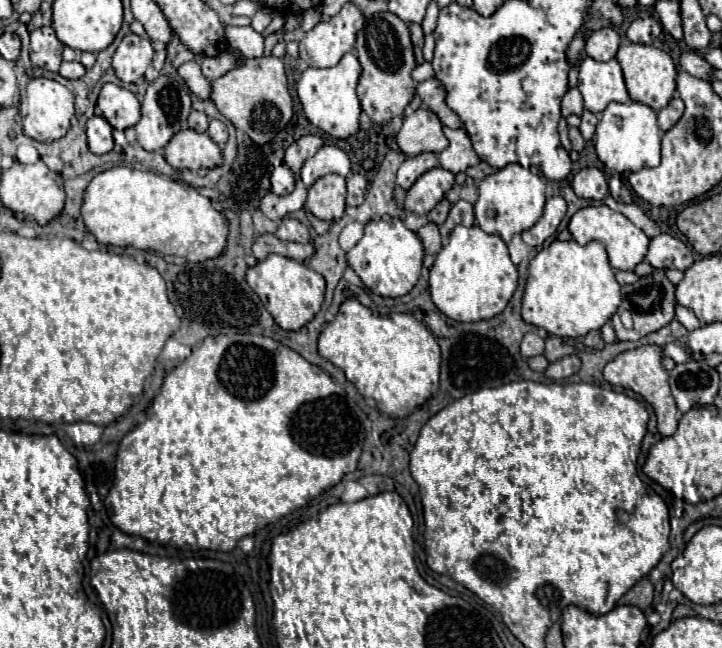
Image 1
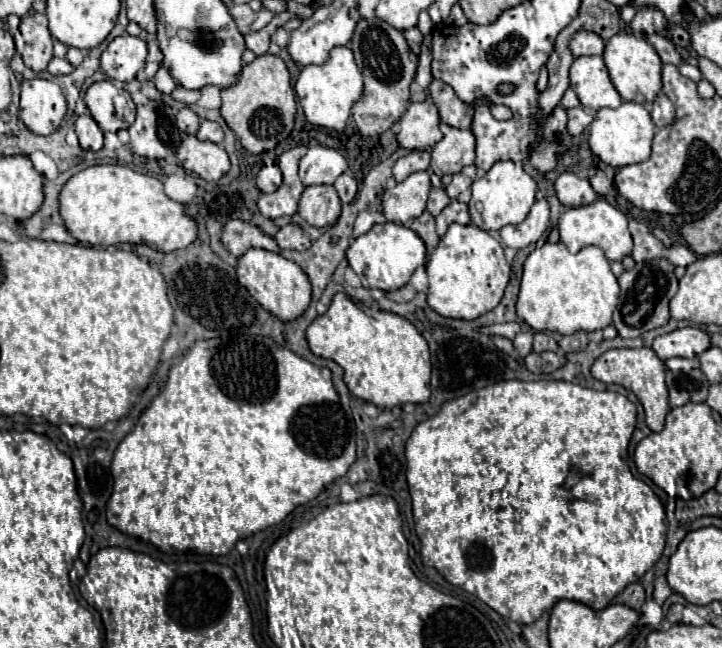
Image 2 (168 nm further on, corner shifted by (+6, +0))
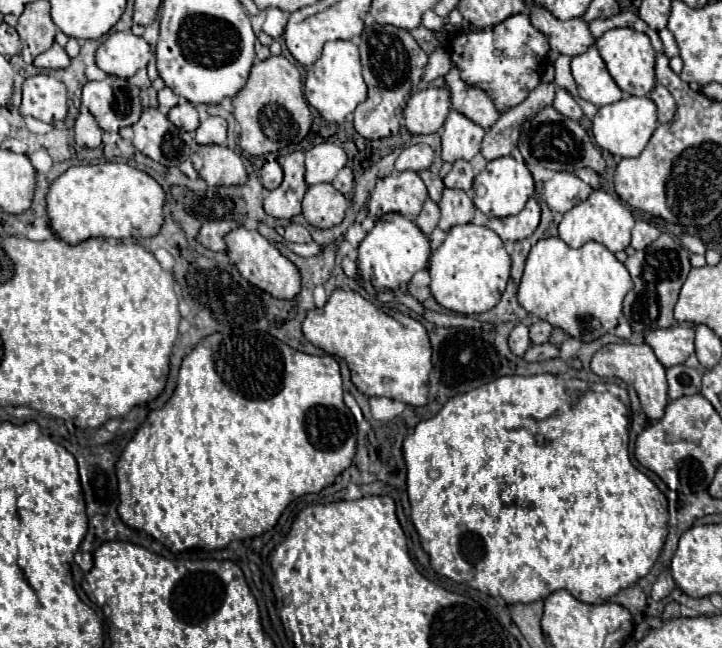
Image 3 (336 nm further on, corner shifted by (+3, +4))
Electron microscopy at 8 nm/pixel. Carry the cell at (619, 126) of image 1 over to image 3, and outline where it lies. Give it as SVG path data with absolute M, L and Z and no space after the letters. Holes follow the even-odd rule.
M627 96L615 104L601 106L597 116L593 118L595 142L603 150L619 158L637 158L647 146L655 128L657 128L657 108L651 98L639 98L639 96Z

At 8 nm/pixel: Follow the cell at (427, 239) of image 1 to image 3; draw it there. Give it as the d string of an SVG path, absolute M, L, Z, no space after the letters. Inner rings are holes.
M427 200L423 204L421 214L415 218L415 224L421 228L421 232L425 236L431 236L431 232L437 228L439 224L439 206L433 200Z

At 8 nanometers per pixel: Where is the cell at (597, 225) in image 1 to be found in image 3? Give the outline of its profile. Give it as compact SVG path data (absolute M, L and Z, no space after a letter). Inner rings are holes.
M595 190L585 202L573 206L569 212L563 214L563 220L559 222L559 238L571 248L579 248L589 240L595 240L605 244L611 252L619 252L631 244L633 224L633 214L617 198L609 196L605 190Z

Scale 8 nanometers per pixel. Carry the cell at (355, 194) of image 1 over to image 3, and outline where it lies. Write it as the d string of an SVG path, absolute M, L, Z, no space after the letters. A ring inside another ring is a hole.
M343 168L331 184L333 184L333 186L335 186L335 188L345 196L345 198L351 198L351 192L353 192L353 188L355 188L353 172L351 172L349 168Z

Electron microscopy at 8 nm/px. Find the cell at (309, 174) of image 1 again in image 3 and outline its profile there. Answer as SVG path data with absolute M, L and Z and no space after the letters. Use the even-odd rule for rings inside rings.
M317 144L305 154L305 182L321 184L333 182L339 170L347 164L347 154L337 144Z

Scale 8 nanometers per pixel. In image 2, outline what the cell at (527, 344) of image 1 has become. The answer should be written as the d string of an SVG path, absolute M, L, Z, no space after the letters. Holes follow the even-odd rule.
M530 330L518 332L518 334L516 334L516 338L514 338L512 342L514 342L516 352L518 352L522 358L524 358L524 356L528 356L528 354L532 352L532 332L530 332Z

